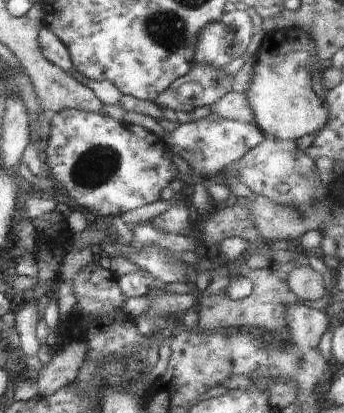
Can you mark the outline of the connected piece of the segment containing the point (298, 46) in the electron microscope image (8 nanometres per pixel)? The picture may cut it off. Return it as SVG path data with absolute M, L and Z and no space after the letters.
M284 27L265 34L263 41L255 53L256 65L250 79L250 87L246 89L246 101L252 109L255 124L266 138L277 139L278 141L295 141L320 131L328 121L327 103L316 96L312 88L311 70L317 64L316 43L302 27Z

